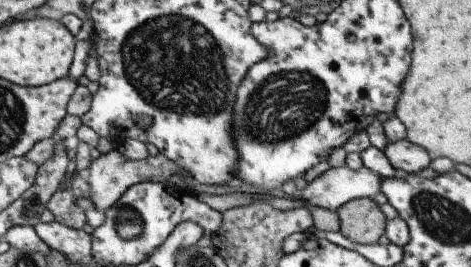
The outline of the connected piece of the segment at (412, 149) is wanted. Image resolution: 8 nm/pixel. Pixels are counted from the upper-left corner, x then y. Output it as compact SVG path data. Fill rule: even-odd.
M406 139L394 143L388 142L383 152L395 170L402 170L409 174L425 170L432 161L423 147L418 147Z

